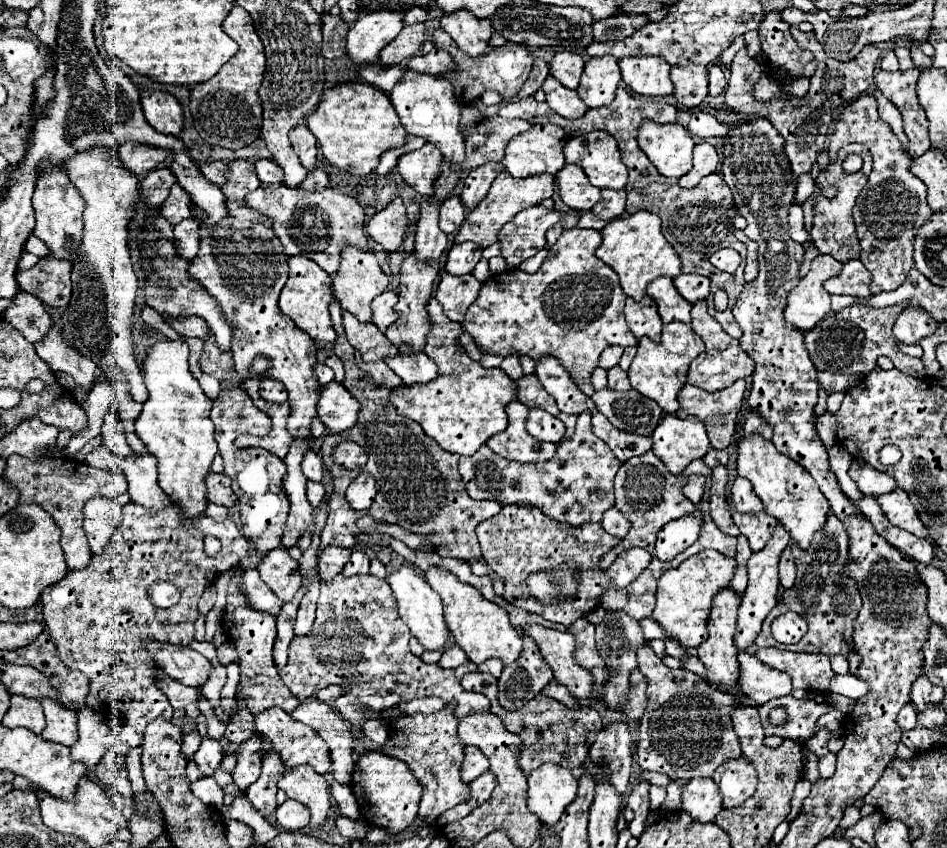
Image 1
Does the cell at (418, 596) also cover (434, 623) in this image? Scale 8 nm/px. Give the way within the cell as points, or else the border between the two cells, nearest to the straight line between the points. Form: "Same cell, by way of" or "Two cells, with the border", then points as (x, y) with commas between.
Same cell, by way of (434, 620)

